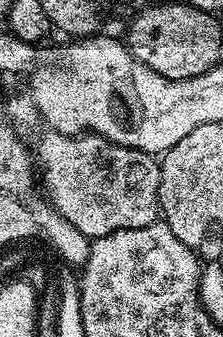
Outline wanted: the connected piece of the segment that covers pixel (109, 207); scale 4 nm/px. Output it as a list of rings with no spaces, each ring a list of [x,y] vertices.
[[[44,130],[37,151],[37,175],[43,178],[46,202],[69,225],[76,227],[89,240],[97,240],[114,231],[141,229],[156,222],[159,211],[159,164],[156,156],[141,149],[110,143],[100,135],[62,135],[60,131]]]

